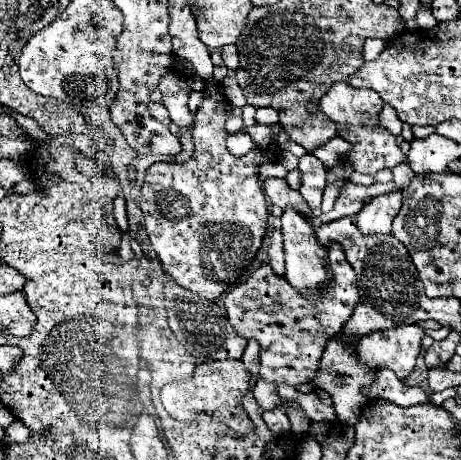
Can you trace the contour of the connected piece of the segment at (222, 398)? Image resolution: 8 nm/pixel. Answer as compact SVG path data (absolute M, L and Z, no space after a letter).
M225 359L225 361L211 361L211 363L197 363L195 373L191 379L185 381L171 381L161 389L161 403L165 411L179 419L179 421L193 421L201 415L211 419L219 419L239 435L255 433L255 425L241 407L241 399L249 391L249 373L241 361Z

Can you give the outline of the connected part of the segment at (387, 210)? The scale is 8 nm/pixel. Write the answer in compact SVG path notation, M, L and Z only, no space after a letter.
M395 189L391 193L373 197L371 203L367 203L357 213L357 225L361 233L389 233L391 223L401 207L401 191Z

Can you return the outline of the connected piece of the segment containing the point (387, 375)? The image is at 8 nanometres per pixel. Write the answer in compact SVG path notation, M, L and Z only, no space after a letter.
M377 371L375 373L375 383L367 389L365 393L369 399L371 397L383 397L399 407L409 407L415 403L429 403L429 393L423 391L421 387L411 387L405 385L403 381L397 379L393 371Z

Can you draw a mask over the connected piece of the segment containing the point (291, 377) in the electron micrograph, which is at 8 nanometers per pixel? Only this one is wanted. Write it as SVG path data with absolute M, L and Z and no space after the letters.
M339 243L329 245L325 267L333 273L333 279L319 289L317 303L311 303L307 297L297 293L283 275L277 275L271 269L269 263L257 267L245 283L225 295L227 319L231 327L235 327L235 333L245 339L255 339L261 345L261 369L253 387L253 395L261 409L277 407L279 383L297 387L313 381L327 339L343 329L359 303L357 277Z

